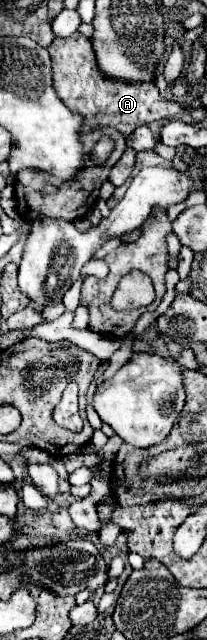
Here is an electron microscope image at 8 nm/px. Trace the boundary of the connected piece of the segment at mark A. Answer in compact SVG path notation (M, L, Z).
M74 32L68 38L54 38L48 52L54 62L52 66L54 90L72 112L84 116L84 124L82 124L84 134L98 128L112 126L128 138L142 124L152 124L156 120L164 120L182 112L182 106L178 102L170 102L160 96L156 80L126 82L102 74L96 64L92 42L80 32Z

